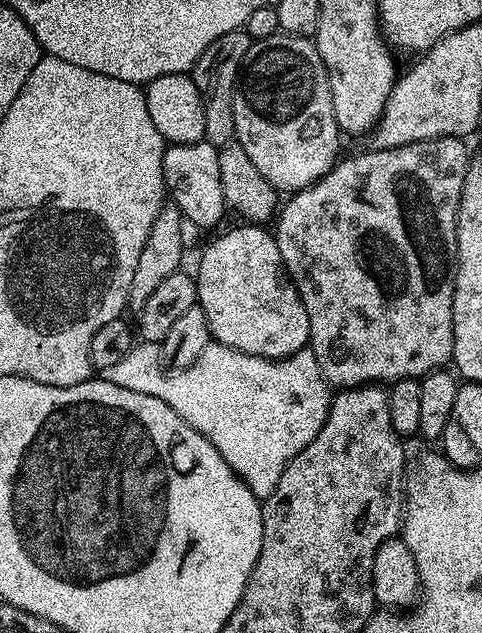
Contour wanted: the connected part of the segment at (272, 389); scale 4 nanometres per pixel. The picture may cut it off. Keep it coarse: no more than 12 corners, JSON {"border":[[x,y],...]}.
{"border":[[138,342],[100,376],[152,394],[260,502],[328,418],[309,347],[212,342],[162,376]]}

